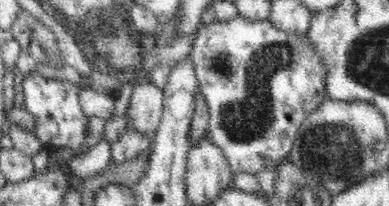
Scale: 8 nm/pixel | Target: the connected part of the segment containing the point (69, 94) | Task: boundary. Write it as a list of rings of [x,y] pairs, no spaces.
[[[37,70],[24,76],[16,86],[23,87],[23,101],[25,109],[35,118],[34,134],[39,141],[49,148],[68,147],[76,152],[87,141],[87,122],[89,119],[80,103],[80,87],[72,85],[67,80],[49,79],[41,76]]]

